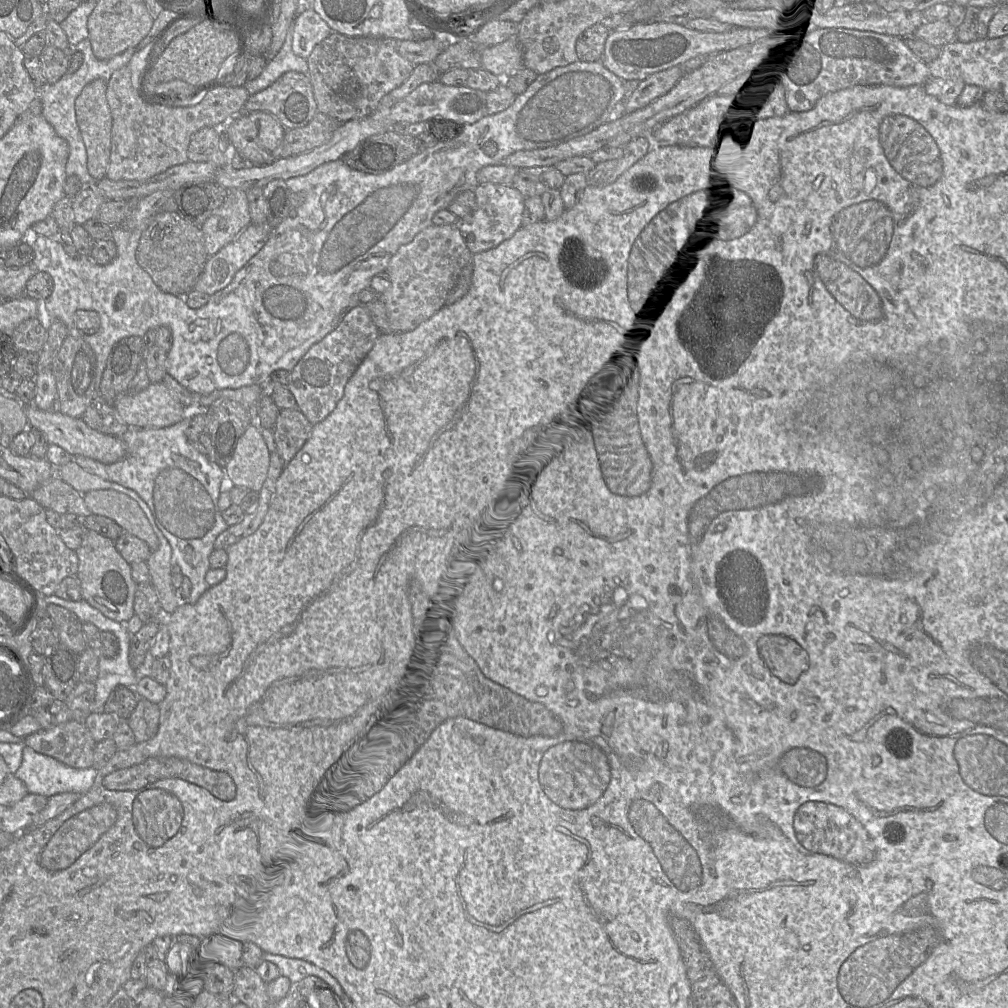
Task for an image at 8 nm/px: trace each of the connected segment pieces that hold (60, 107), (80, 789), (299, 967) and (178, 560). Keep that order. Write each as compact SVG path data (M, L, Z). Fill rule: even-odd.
M89 38L80 41L76 45L70 45L70 56L75 51L83 54L83 63L80 68L73 74L66 73L60 80L54 84L47 84L37 88L37 97L42 103L42 116L53 127L56 134L66 140L69 145L69 156L65 166L67 176L77 176L83 187L93 185L97 181L89 174L87 169L87 152L86 147L77 124L75 101L82 89L90 82L96 79L102 79L108 82L111 75L123 66L128 65L129 61L136 53L136 46L126 49L124 52L108 59L99 60L95 57Z
M24 746L21 764L14 776L24 783L28 793L48 798L64 792L83 795L92 787L97 772L94 767L79 769L67 766Z
M256 952L255 961L257 960L268 961L276 965L279 971L279 975L288 978L291 983L297 982L307 976L312 975L327 983L334 992L336 991L339 996L347 995L335 978L311 962L276 954Z
M185 417L178 423L164 428L129 427L119 437L125 445L126 455L115 463L104 464L82 455L71 455L71 461L88 473L134 490L148 505L156 526L171 546L171 565L179 566L182 575L189 578L191 582L190 595L185 601L181 602L195 604L206 589L210 587L205 581L205 575L210 569L209 556L214 550L216 538L229 525L222 518L218 507L221 482L224 478L223 470L219 465L202 455L195 448L194 443L188 441L185 434L188 424L189 418Z

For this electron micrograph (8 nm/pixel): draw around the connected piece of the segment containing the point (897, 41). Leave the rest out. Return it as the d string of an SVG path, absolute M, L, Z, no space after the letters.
M842 27L807 28L765 62L740 75L722 91L737 91L772 84L780 89L785 109L791 112L805 112L812 109L824 95L845 88L857 85L908 87L923 85L929 78L928 64L919 59L901 37Z

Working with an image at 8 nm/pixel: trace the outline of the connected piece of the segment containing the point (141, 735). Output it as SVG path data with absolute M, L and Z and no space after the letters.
M139 698L135 710L127 720L135 735L136 743L148 741L157 734L159 715L159 705Z

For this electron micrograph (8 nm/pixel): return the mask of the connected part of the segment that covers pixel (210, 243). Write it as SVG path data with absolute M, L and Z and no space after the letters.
M229 190L224 203L213 211L202 226L204 246L213 256L251 224L247 192Z

